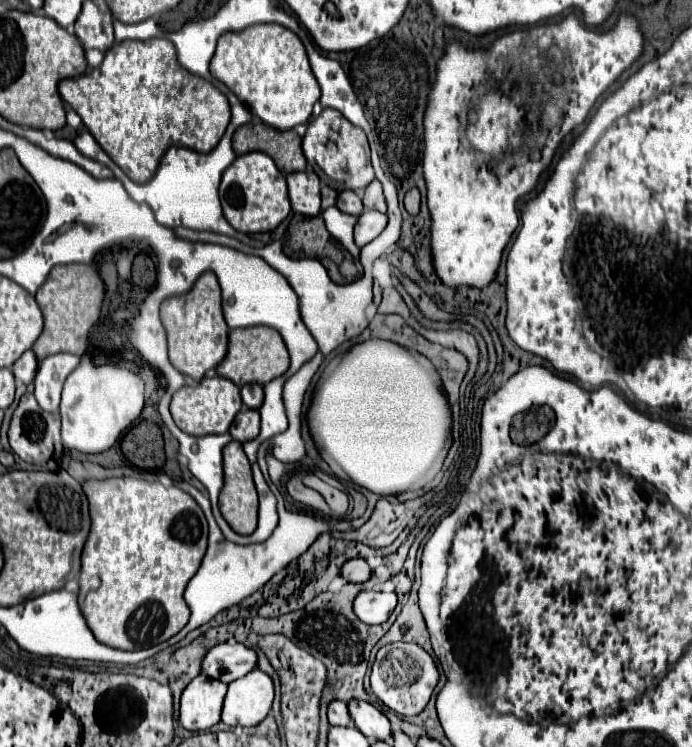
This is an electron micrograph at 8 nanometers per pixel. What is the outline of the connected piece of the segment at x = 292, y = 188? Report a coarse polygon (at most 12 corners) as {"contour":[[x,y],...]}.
{"contour":[[290,173],[288,195],[294,213],[320,213],[316,173]]}

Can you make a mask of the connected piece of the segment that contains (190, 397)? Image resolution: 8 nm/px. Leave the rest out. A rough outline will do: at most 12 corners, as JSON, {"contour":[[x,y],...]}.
{"contour":[[204,377],[170,401],[190,435],[226,433],[242,407],[240,389]]}

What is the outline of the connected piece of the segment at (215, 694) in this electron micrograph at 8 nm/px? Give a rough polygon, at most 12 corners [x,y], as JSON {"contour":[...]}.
{"contour":[[198,675],[180,697],[180,725],[220,721],[226,685]]}

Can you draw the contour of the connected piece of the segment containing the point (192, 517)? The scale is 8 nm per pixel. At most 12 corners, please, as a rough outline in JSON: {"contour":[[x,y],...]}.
{"contour":[[86,479],[78,577],[96,641],[144,649],[190,617],[198,503]]}

